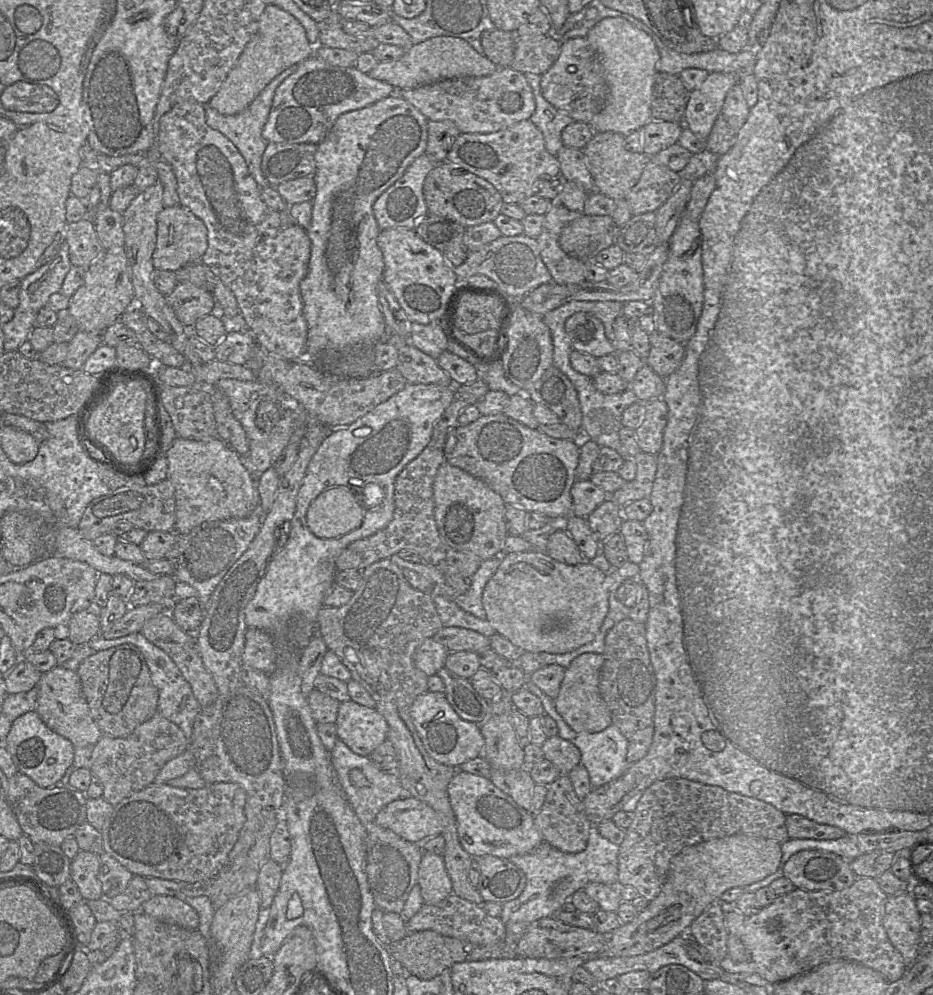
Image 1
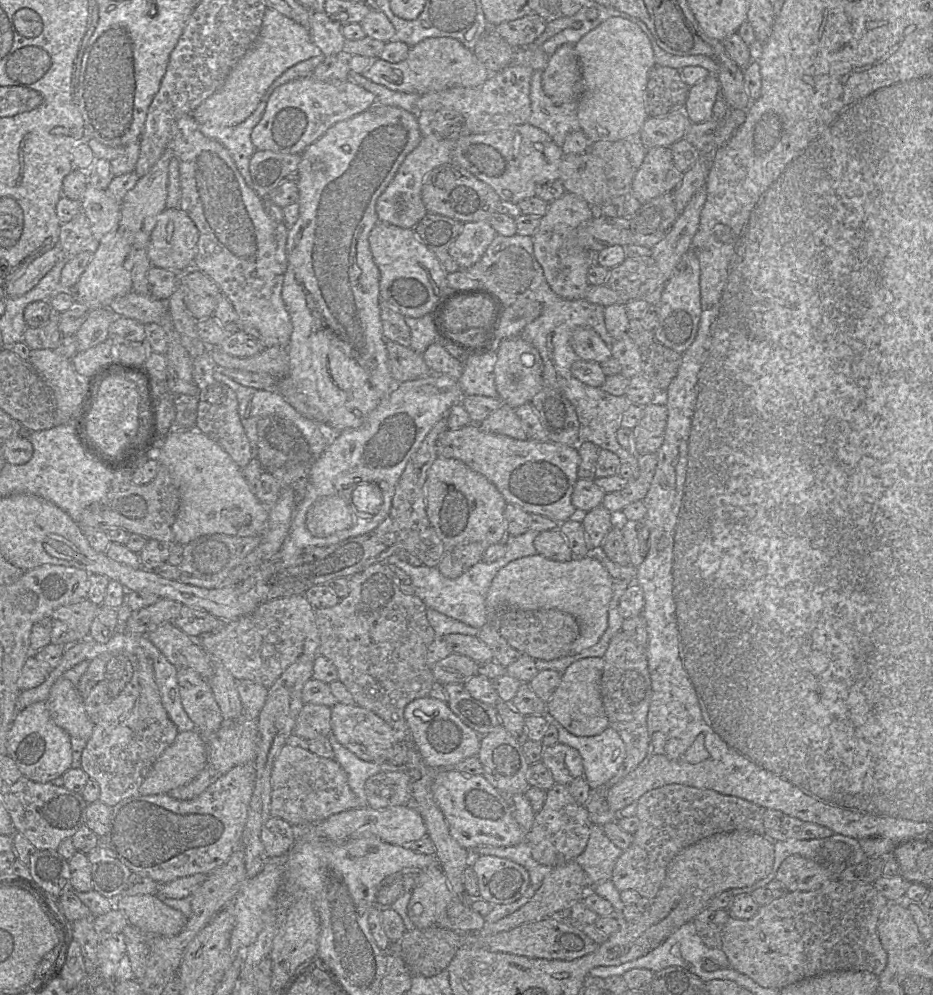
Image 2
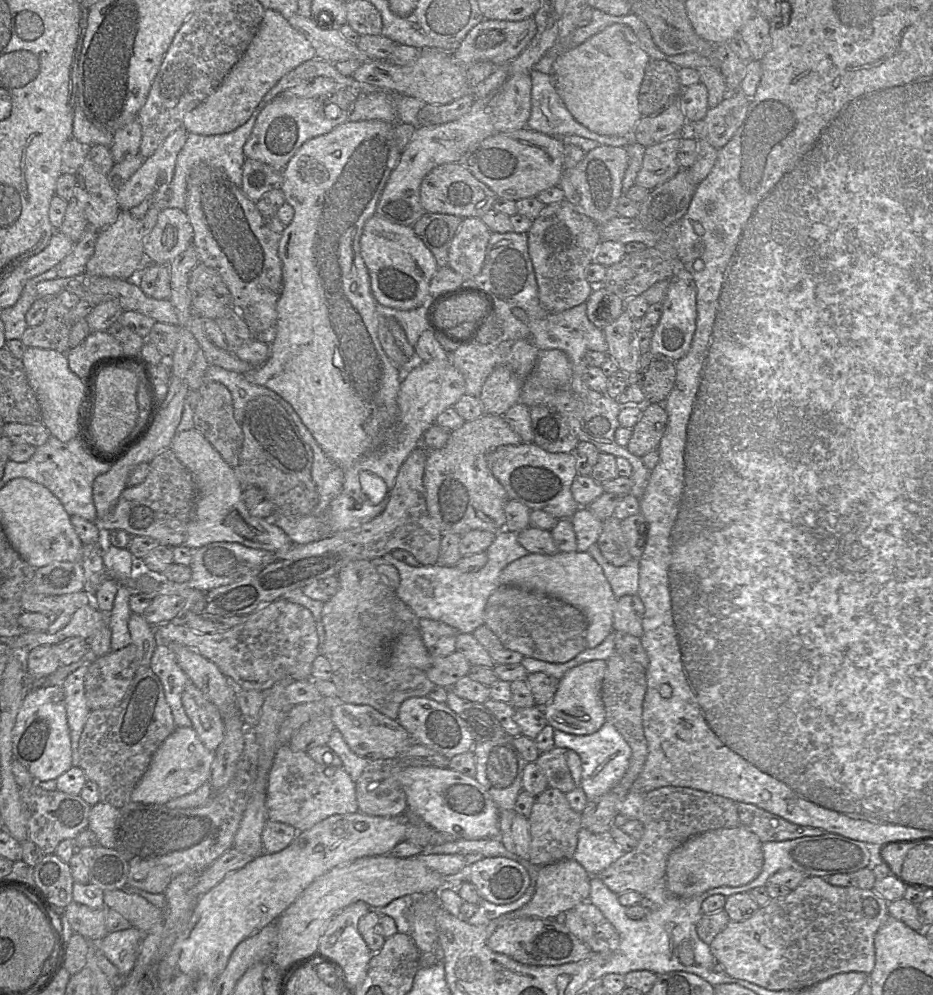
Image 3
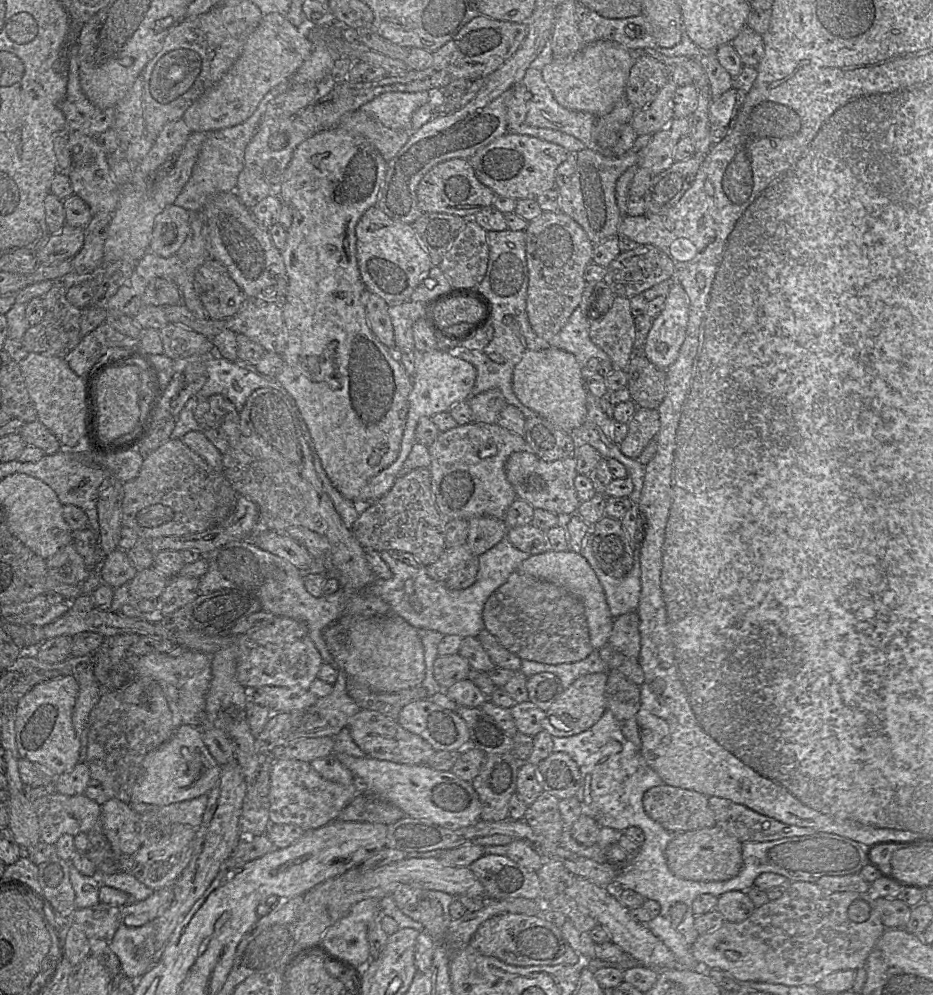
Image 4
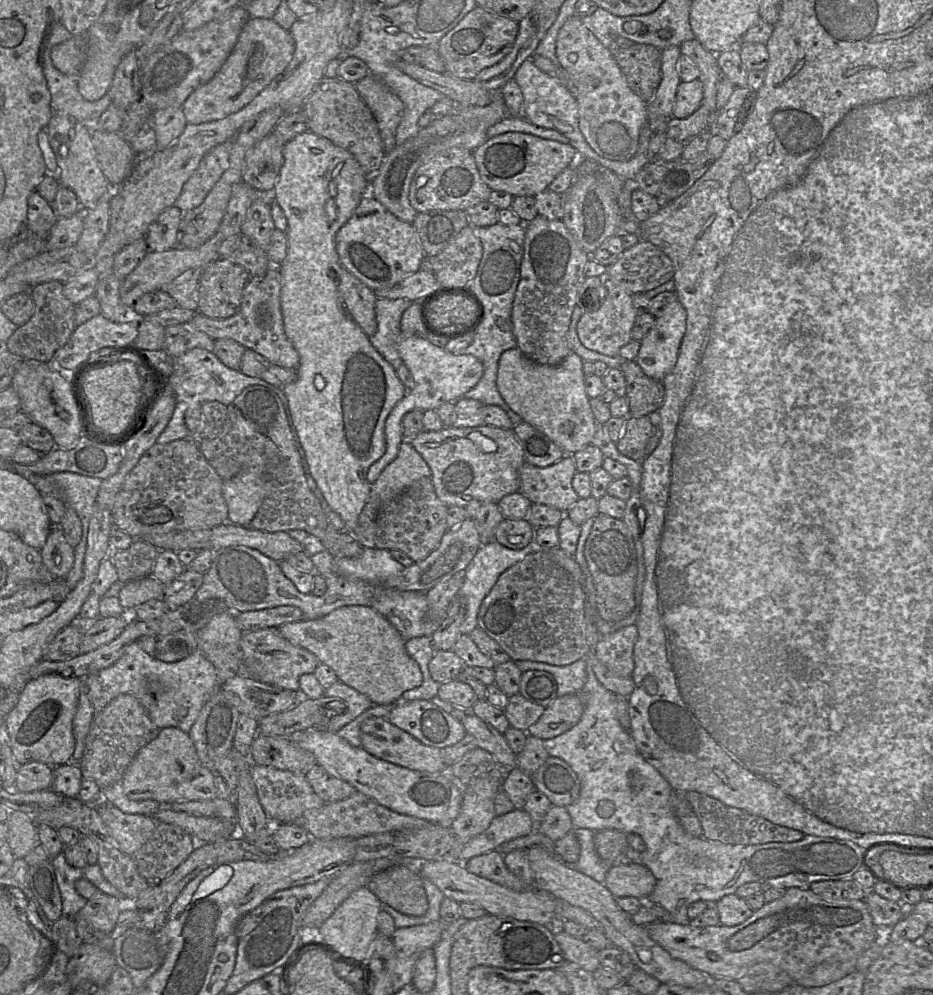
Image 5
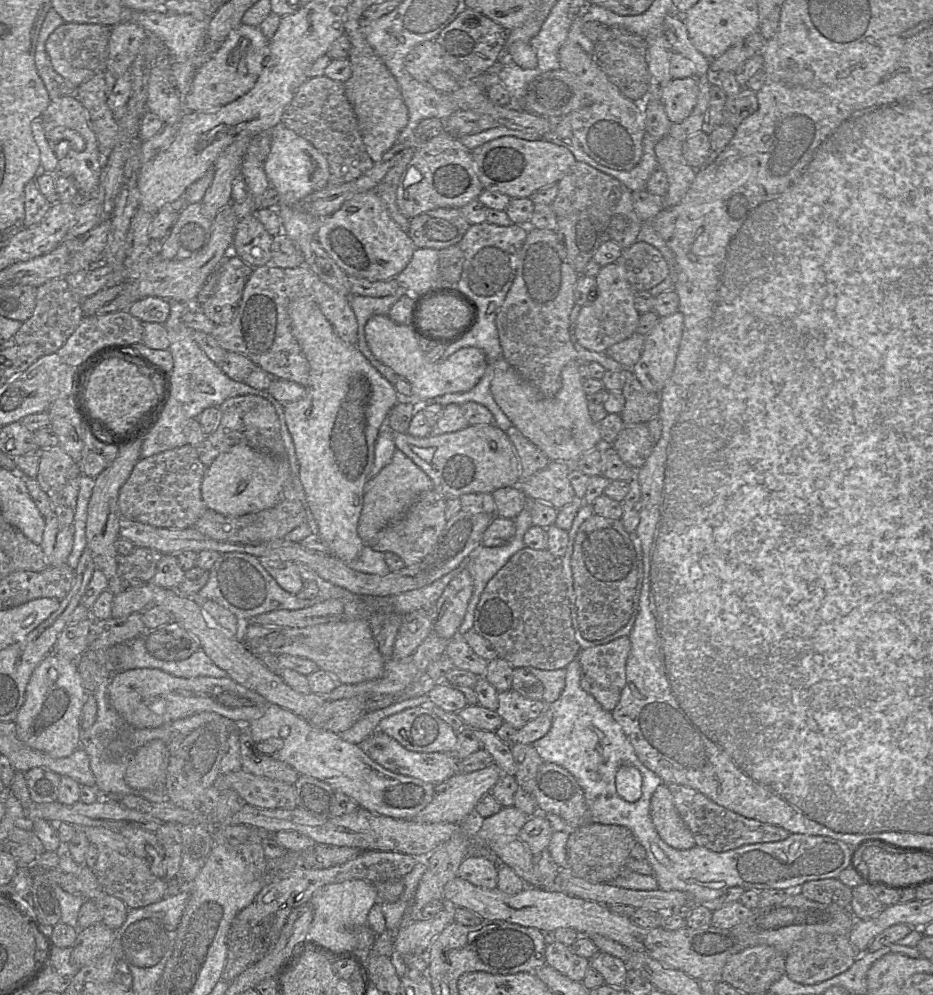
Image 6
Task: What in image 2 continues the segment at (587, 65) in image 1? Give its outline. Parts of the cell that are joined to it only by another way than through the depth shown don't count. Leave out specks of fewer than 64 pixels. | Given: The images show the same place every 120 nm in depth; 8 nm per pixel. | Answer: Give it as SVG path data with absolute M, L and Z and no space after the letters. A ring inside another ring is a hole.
M564 44L550 56L542 72L542 88L557 105L577 104L583 80L574 45Z

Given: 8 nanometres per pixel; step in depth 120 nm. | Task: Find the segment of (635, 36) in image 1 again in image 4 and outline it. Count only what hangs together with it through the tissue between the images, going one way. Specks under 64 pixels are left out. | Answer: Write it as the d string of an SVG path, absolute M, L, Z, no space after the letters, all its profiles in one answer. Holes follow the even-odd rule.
M611 40L587 43L567 58L554 59L542 69L542 76L555 100L566 109L601 117L610 113L625 97L626 85L636 54Z

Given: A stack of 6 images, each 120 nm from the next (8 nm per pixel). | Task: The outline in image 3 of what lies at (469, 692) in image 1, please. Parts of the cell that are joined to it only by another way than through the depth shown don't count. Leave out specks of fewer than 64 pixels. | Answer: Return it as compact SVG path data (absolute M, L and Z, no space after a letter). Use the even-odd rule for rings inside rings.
M452 688L446 703L466 722L475 744L510 737L494 713L484 704L458 696Z

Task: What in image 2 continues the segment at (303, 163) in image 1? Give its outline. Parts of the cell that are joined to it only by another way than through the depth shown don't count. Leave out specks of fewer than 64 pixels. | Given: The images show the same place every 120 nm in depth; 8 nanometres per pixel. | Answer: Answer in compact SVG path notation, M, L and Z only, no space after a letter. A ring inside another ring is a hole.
M270 150L255 151L249 163L251 187L261 197L280 184L297 181L301 154L278 153Z

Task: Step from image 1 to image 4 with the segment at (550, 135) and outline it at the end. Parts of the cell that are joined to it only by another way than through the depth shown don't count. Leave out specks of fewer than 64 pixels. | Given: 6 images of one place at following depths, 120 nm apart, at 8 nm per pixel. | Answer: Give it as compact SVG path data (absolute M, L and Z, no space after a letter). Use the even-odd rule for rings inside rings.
M547 42L543 51L533 61L531 67L527 70L526 75L522 80L522 83L531 93L531 99L528 102L528 112L525 123L532 127L551 129L574 136L575 138L583 142L586 148L598 152L606 157L612 157L614 155L621 156L625 154L628 150L630 150L638 137L632 125L624 125L621 128L621 139L612 150L605 149L596 142L592 135L592 129L597 119L596 116L588 112L578 112L566 109L555 100L542 76L542 69L546 65L550 64L553 60L554 56L552 50L552 43Z

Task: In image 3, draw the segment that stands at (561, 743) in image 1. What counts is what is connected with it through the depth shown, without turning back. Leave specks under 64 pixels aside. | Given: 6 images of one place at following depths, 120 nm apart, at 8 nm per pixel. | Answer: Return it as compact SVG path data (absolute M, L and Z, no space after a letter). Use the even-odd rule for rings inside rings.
M555 747L541 753L535 763L546 776L548 788L568 793L581 786L582 762L574 750Z

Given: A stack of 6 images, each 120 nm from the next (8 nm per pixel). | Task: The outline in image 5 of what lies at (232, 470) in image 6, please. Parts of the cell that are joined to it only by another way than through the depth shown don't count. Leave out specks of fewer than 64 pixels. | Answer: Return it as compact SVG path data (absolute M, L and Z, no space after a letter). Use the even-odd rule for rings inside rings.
M241 471L223 482L223 497L228 507L228 522L248 527L265 496L263 480L255 471Z

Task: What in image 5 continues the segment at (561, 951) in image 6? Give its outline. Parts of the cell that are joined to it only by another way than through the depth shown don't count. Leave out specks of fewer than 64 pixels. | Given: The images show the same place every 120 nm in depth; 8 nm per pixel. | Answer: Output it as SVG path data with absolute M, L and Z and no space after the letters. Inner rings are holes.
M563 930L554 935L558 942L566 962L573 962L593 972L599 966L598 951L581 938L571 936Z

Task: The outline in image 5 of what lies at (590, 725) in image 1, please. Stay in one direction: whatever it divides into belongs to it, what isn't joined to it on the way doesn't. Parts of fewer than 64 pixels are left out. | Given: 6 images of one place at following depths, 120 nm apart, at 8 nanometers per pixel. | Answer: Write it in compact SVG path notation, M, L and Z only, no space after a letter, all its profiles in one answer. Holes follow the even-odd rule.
M580 693L560 696L544 707L538 721L529 727L527 734L542 740L556 737L574 727L583 711Z

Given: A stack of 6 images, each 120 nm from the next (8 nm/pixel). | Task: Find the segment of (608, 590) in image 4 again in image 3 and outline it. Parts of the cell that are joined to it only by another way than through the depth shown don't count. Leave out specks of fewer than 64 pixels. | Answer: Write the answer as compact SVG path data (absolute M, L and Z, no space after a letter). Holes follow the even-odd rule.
M597 542L592 544L587 552L602 567L616 598L638 594L639 559L632 559L622 567L613 566L604 558Z

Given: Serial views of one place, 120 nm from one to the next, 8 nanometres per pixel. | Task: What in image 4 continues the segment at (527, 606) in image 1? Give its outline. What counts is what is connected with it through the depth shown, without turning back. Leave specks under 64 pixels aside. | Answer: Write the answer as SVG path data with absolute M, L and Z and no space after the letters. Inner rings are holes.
M548 550L541 554L531 555L518 566L518 572L523 572L564 588L576 596L584 605L589 629L590 643L596 650L608 643L613 628L614 618L606 600L604 589L588 561L573 551Z

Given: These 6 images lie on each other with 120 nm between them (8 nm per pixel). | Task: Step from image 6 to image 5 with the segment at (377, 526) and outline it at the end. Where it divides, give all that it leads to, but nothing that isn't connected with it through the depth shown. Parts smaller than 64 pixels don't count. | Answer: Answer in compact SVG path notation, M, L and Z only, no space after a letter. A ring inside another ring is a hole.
M408 442L399 445L397 456L371 484L370 494L358 516L357 525L367 525L413 482L430 477L430 468L421 455Z

